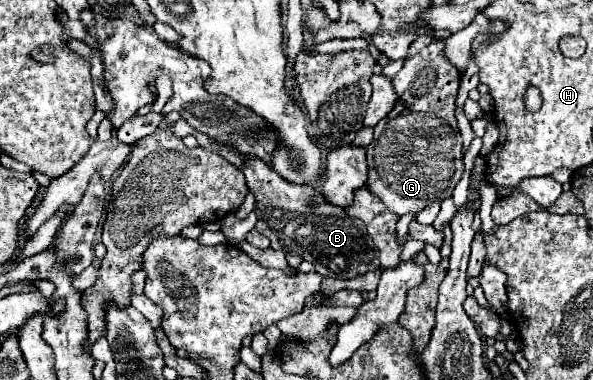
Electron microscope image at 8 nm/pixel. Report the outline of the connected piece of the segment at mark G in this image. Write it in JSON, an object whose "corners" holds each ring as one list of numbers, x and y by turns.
{"corners":[[436,41,420,49,416,55,404,59,404,67,394,77,394,89,400,95,396,107,388,117,378,121,374,129,374,139,366,147,368,159,368,187,374,195,378,195,390,211,396,215,418,213,432,201,444,201,452,195,456,183,464,173,462,163,462,135,458,131,454,101,460,87,460,73,450,63,444,53,444,41]]}

